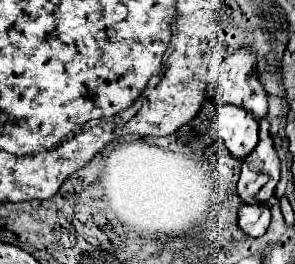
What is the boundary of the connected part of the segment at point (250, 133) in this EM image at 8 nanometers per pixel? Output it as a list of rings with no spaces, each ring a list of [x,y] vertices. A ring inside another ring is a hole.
[[[226,104],[217,106],[214,131],[226,142],[230,154],[240,160],[244,160],[258,144],[258,120],[244,108]]]

